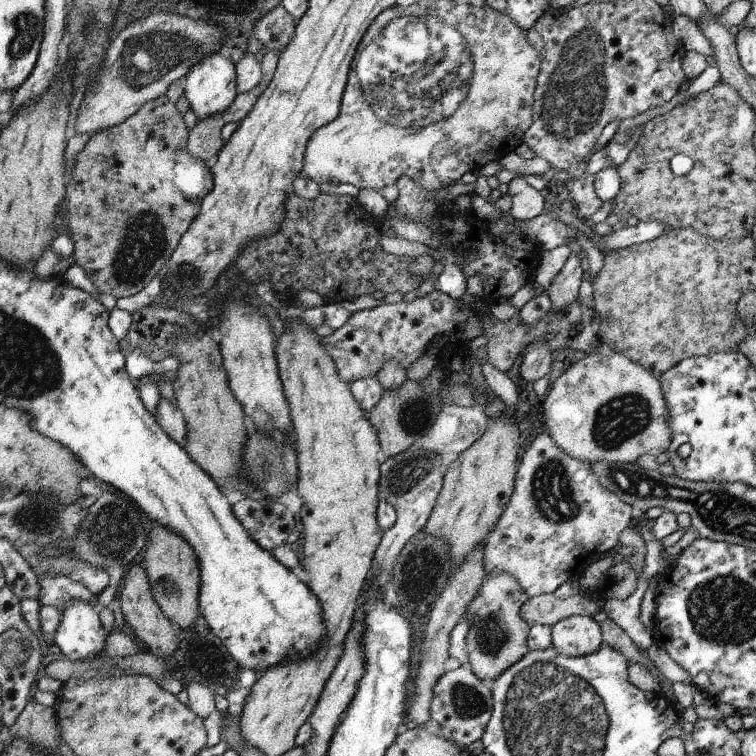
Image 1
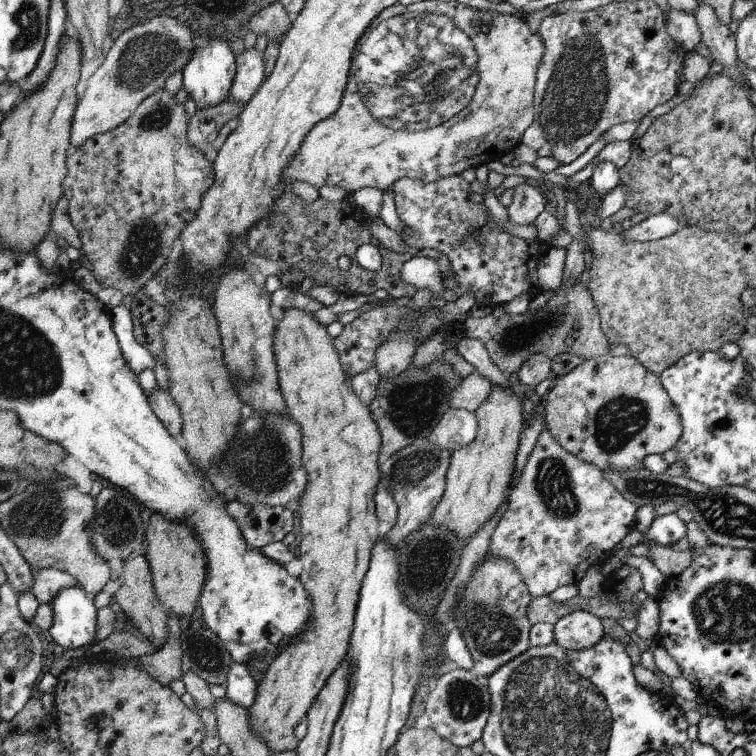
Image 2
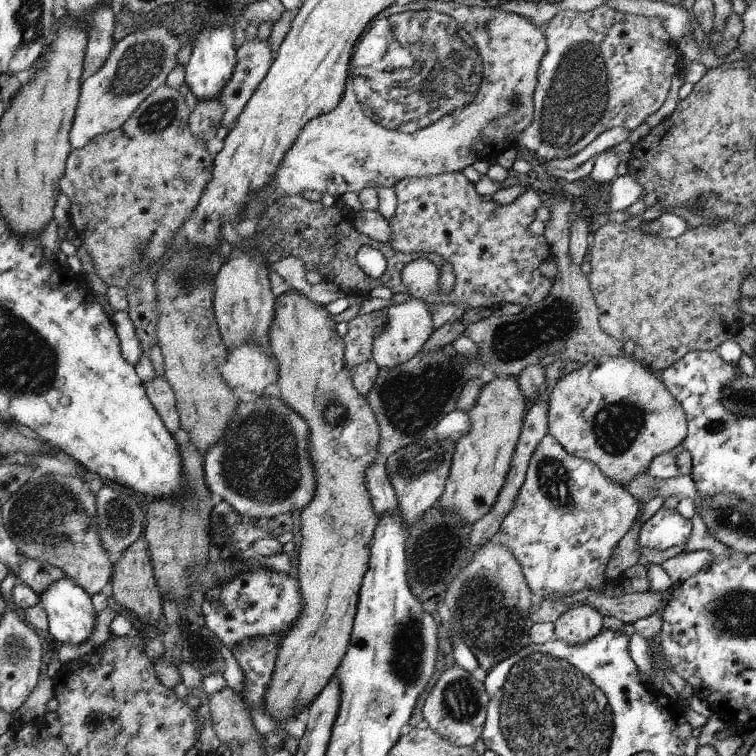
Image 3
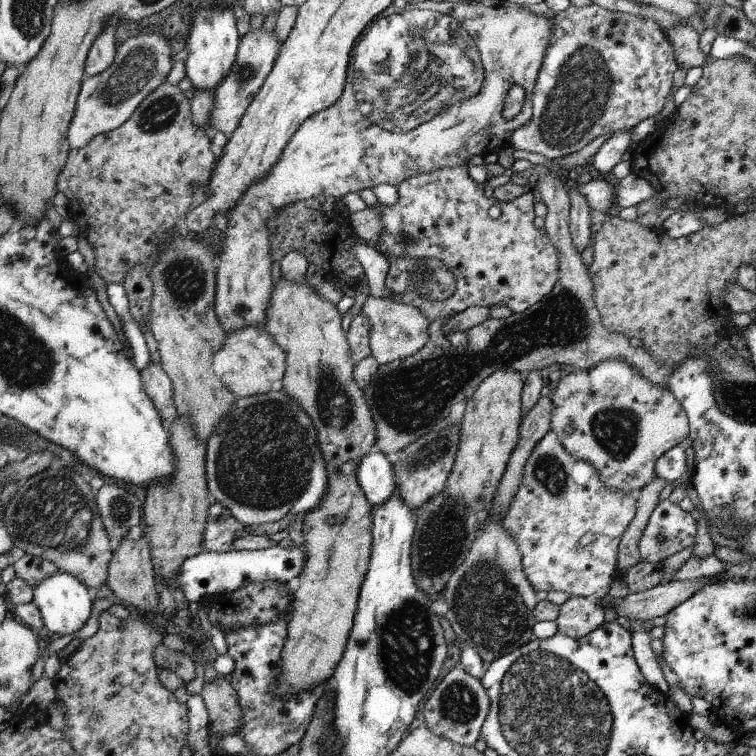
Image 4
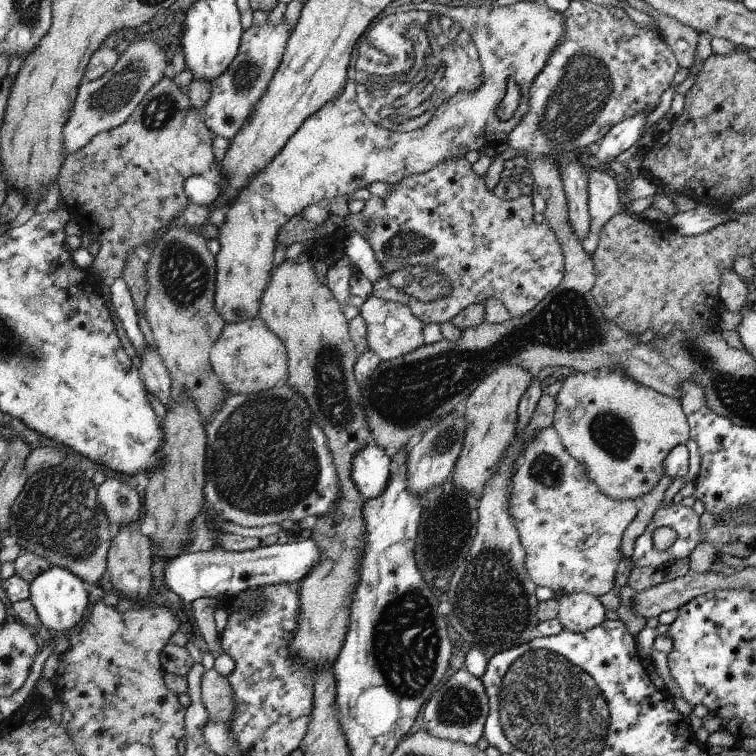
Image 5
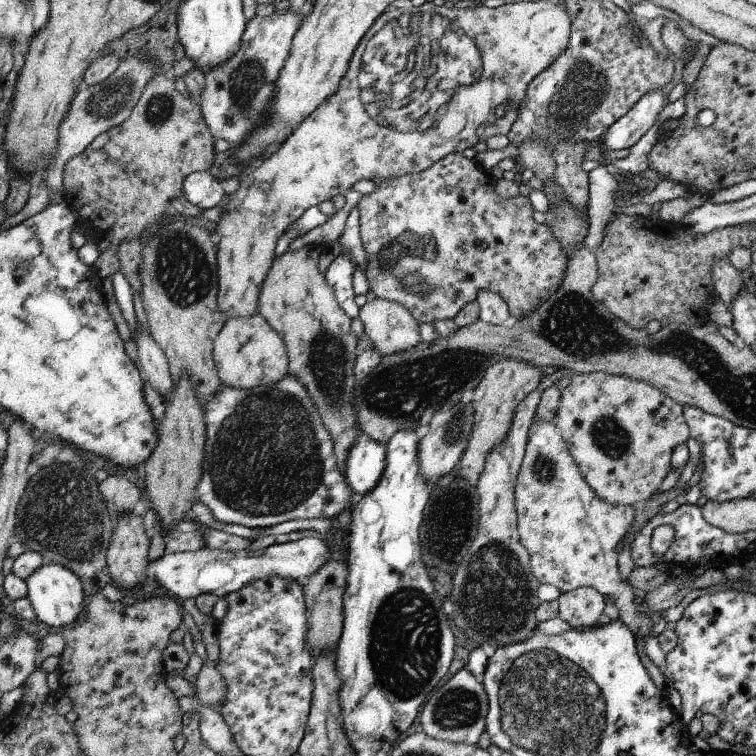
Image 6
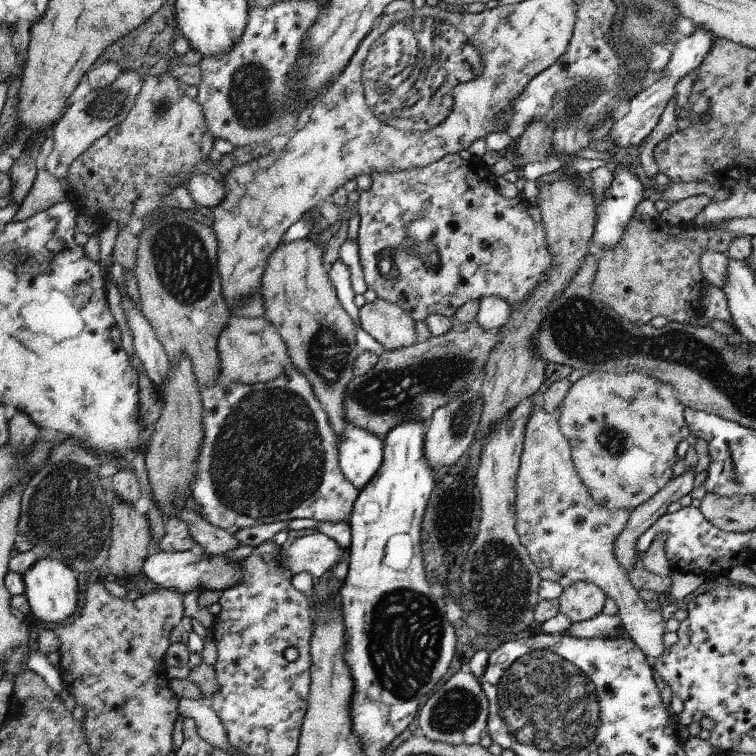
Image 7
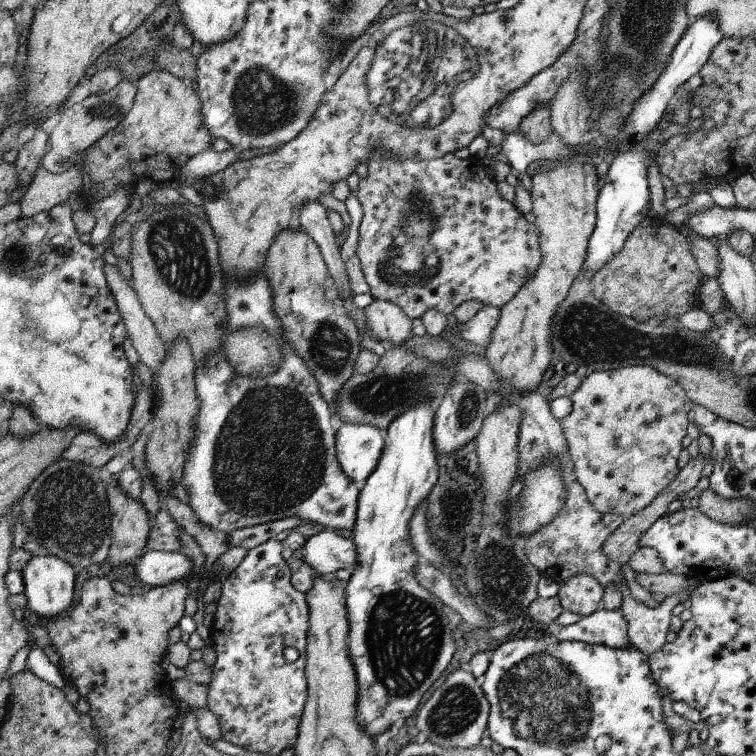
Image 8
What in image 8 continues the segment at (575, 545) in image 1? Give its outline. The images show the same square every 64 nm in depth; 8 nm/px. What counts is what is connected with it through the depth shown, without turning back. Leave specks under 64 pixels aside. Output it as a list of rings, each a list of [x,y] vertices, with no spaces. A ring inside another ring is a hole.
[[[537,391],[525,392],[524,394],[522,392],[506,392],[504,398],[510,402],[510,405],[518,406],[520,412],[522,412],[518,441],[519,476],[524,476],[524,474],[528,474],[532,470],[538,470],[540,466],[550,462],[550,464],[556,464],[556,468],[560,470],[562,482],[566,486],[566,500],[564,500],[564,506],[560,508],[560,512],[556,514],[556,518],[550,520],[550,524],[540,528],[536,534],[521,538],[523,549],[530,564],[533,564],[546,578],[557,580],[558,584],[564,584],[570,578],[576,578],[580,574],[588,574],[588,576],[596,578],[602,588],[606,588],[612,582],[618,584],[620,580],[624,580],[622,586],[620,586],[620,590],[622,590],[620,610],[622,610],[624,620],[628,622],[628,640],[646,656],[658,652],[667,643],[666,636],[668,636],[668,630],[670,630],[672,608],[684,601],[683,594],[680,594],[680,596],[678,594],[666,596],[664,601],[655,608],[650,608],[643,602],[638,602],[633,598],[622,573],[622,568],[620,568],[621,566],[617,562],[611,561],[602,552],[602,546],[608,540],[608,536],[612,536],[625,519],[620,514],[602,514],[588,502],[582,484],[576,479],[563,428],[560,421],[552,417],[549,401]]]

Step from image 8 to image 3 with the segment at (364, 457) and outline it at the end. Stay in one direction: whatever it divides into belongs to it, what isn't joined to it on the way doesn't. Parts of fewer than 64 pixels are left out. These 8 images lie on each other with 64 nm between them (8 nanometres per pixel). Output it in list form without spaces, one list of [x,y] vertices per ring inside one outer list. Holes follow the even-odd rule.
[[[377,458],[374,461],[374,464],[364,474],[364,482],[368,484],[366,488],[368,488],[370,500],[372,500],[373,508],[378,516],[397,510],[396,493],[388,480],[385,460]]]

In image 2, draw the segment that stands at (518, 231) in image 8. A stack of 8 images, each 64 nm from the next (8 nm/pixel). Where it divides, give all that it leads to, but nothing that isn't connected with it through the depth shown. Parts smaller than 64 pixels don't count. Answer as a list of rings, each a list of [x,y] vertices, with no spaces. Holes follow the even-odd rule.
[[[448,176],[448,178],[439,178],[438,182],[422,182],[410,177],[400,178],[393,185],[393,197],[395,198],[396,212],[400,220],[404,222],[406,230],[402,232],[404,242],[415,248],[416,251],[423,248],[434,248],[442,254],[448,256],[451,263],[451,270],[454,272],[454,278],[458,282],[458,288],[450,290],[444,295],[444,300],[455,301],[466,292],[472,292],[476,296],[476,302],[483,306],[505,305],[522,296],[529,294],[531,298],[541,290],[538,284],[538,274],[536,266],[543,258],[543,252],[546,249],[542,242],[536,238],[533,241],[517,238],[506,232],[502,226],[492,222],[492,216],[484,202],[472,202],[470,204],[470,186],[469,183],[460,176]],[[524,182],[514,189],[512,204],[507,208],[508,222],[529,225],[544,212],[545,196],[542,188]]]

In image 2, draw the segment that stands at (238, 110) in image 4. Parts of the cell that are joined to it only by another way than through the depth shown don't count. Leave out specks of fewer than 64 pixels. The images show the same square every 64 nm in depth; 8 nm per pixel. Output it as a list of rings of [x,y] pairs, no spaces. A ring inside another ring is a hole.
[[[255,47],[244,51],[235,58],[236,74],[230,88],[230,98],[227,105],[238,102],[246,104],[260,88],[266,76],[264,52]]]

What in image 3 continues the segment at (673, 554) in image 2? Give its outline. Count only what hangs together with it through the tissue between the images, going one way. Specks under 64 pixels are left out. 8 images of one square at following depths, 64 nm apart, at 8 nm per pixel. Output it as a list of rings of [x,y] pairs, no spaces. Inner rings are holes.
[[[710,551],[681,552],[672,558],[665,560],[660,566],[668,574],[673,584],[684,582],[692,576],[696,576],[702,568],[708,568],[712,564]]]

